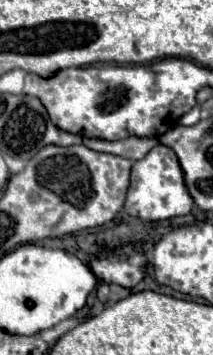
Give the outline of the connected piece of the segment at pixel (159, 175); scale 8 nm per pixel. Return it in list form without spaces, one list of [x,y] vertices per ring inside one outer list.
[[[158,143],[144,159],[134,163],[130,187],[124,203],[124,211],[128,215],[148,219],[148,221],[162,221],[162,219],[188,215],[192,205],[194,205],[194,199],[186,189],[182,167],[178,163],[176,153],[170,147]]]

